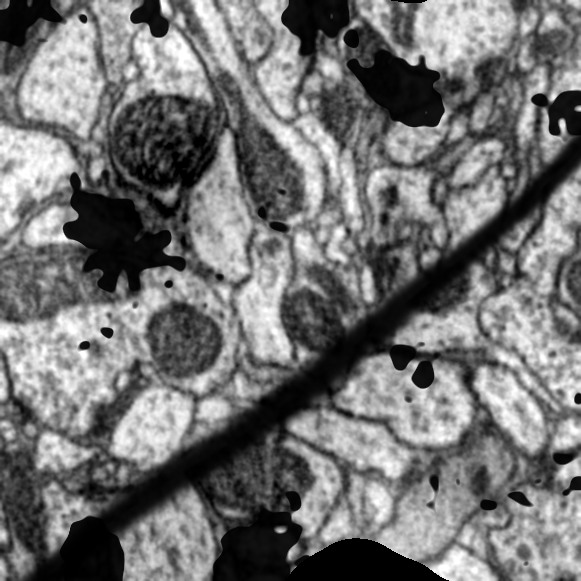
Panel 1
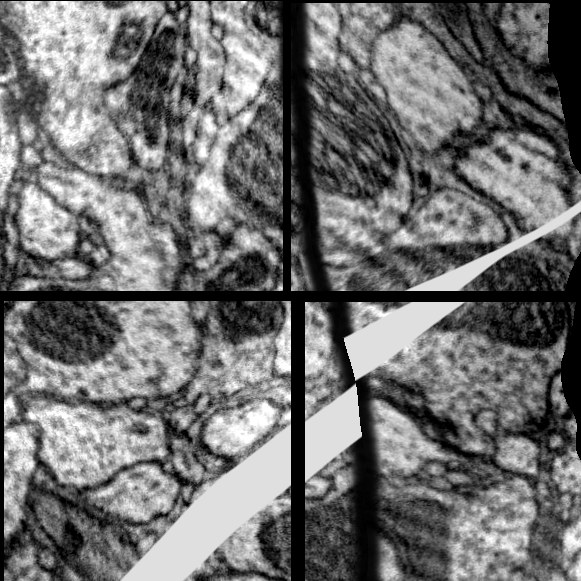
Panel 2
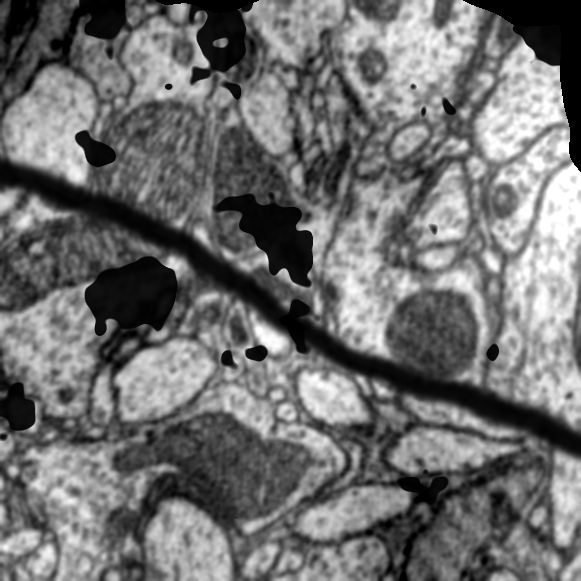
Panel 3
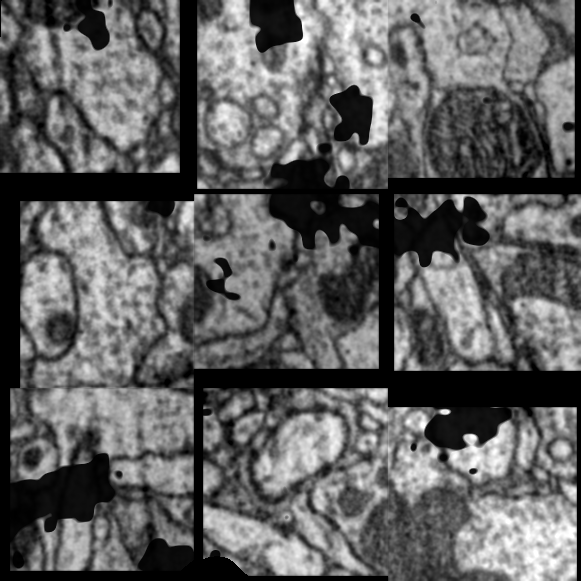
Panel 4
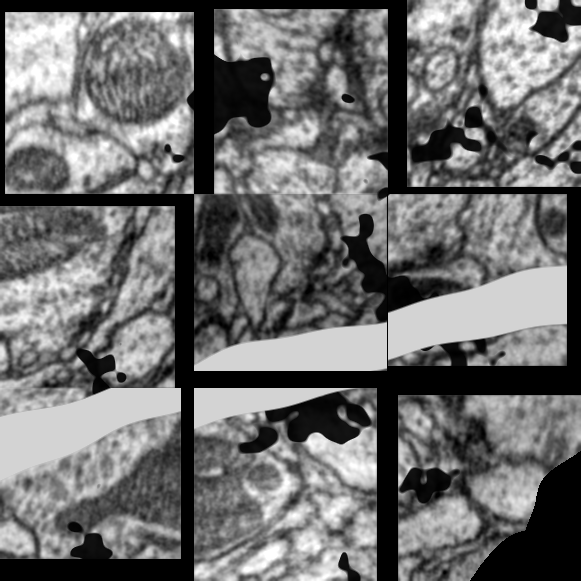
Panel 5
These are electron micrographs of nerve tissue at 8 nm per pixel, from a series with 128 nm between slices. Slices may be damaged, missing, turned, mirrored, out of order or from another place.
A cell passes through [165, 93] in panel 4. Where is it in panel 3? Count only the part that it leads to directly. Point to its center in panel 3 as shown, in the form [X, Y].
[465, 110]

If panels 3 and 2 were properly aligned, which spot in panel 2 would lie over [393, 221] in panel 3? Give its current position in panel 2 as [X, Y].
[97, 228]

